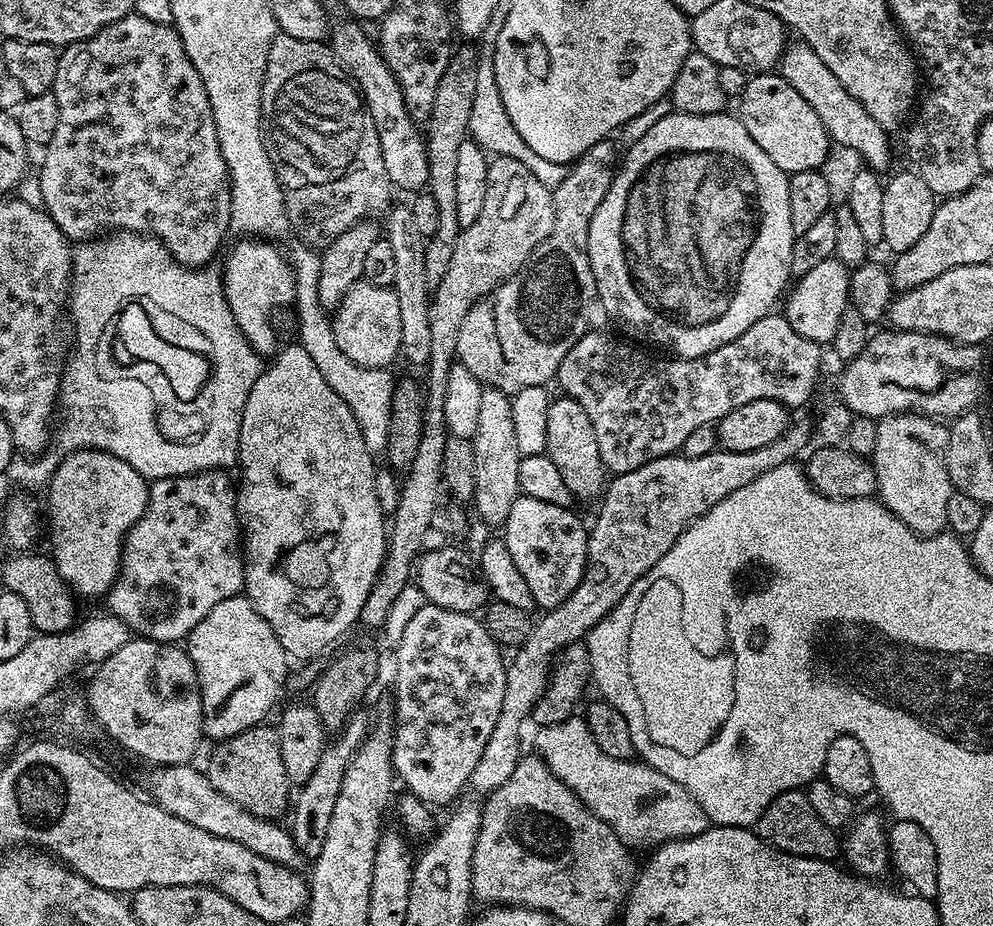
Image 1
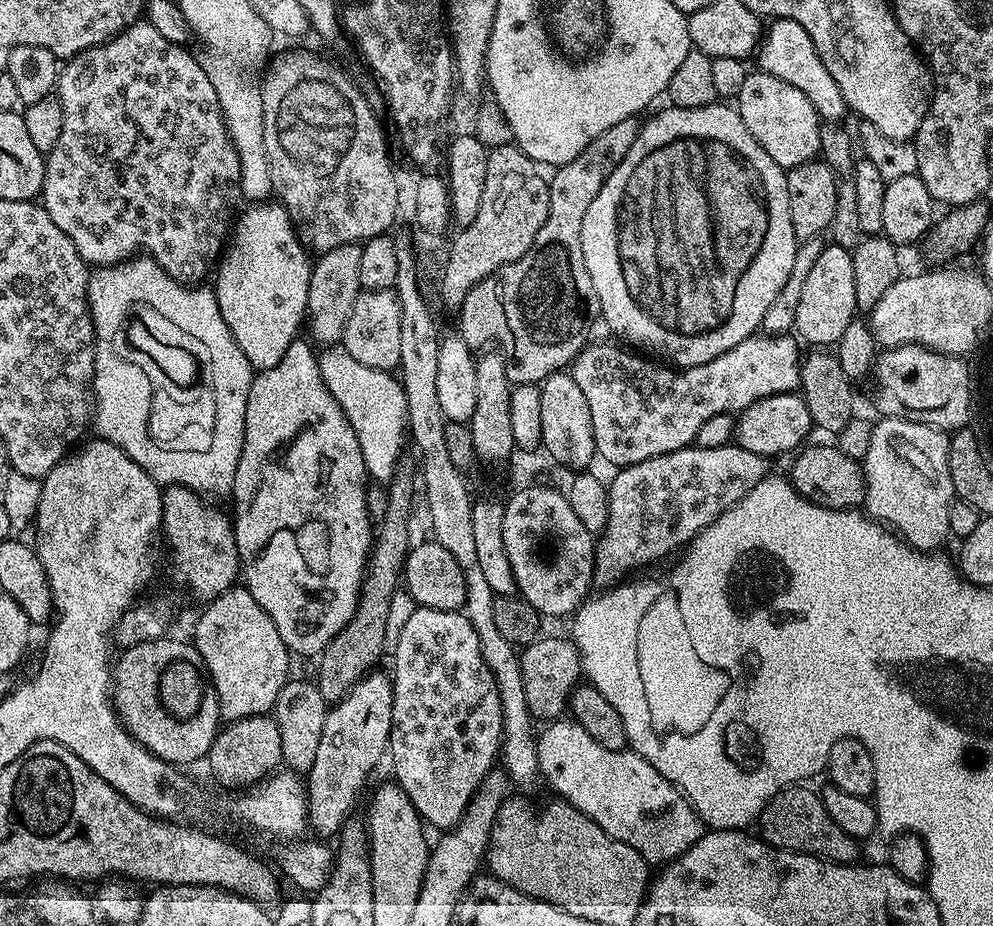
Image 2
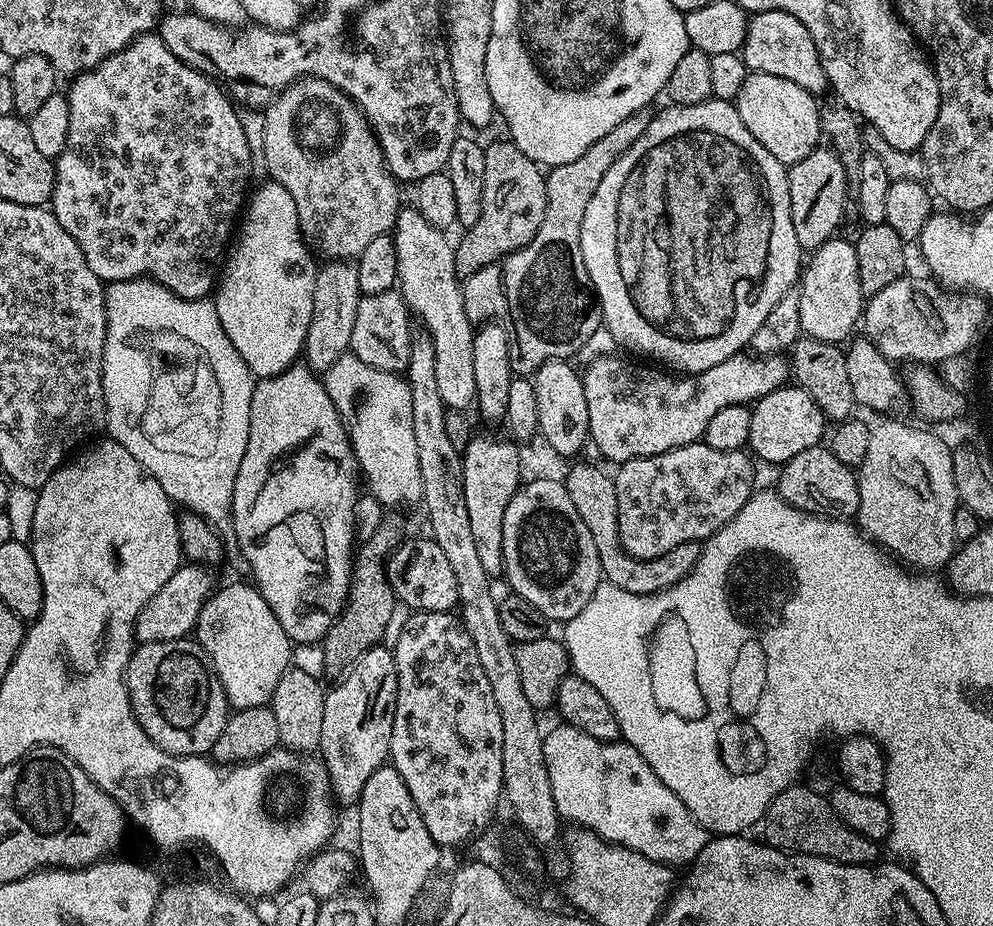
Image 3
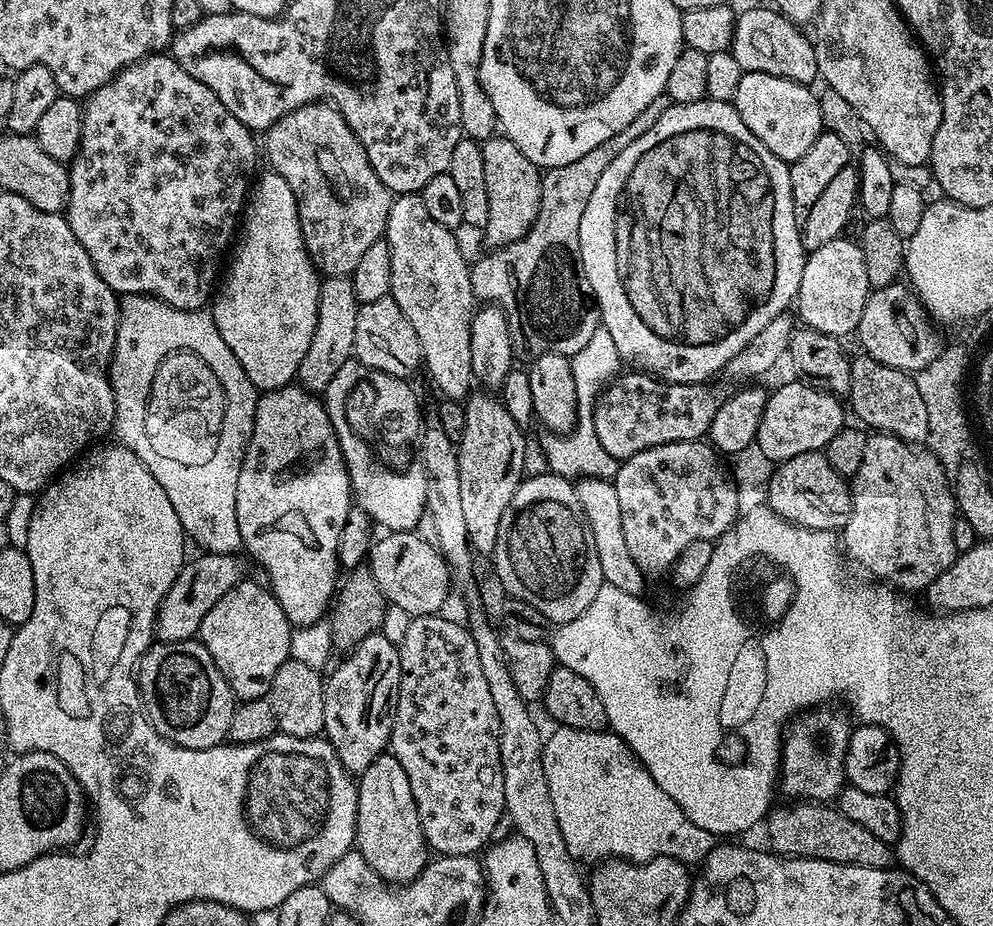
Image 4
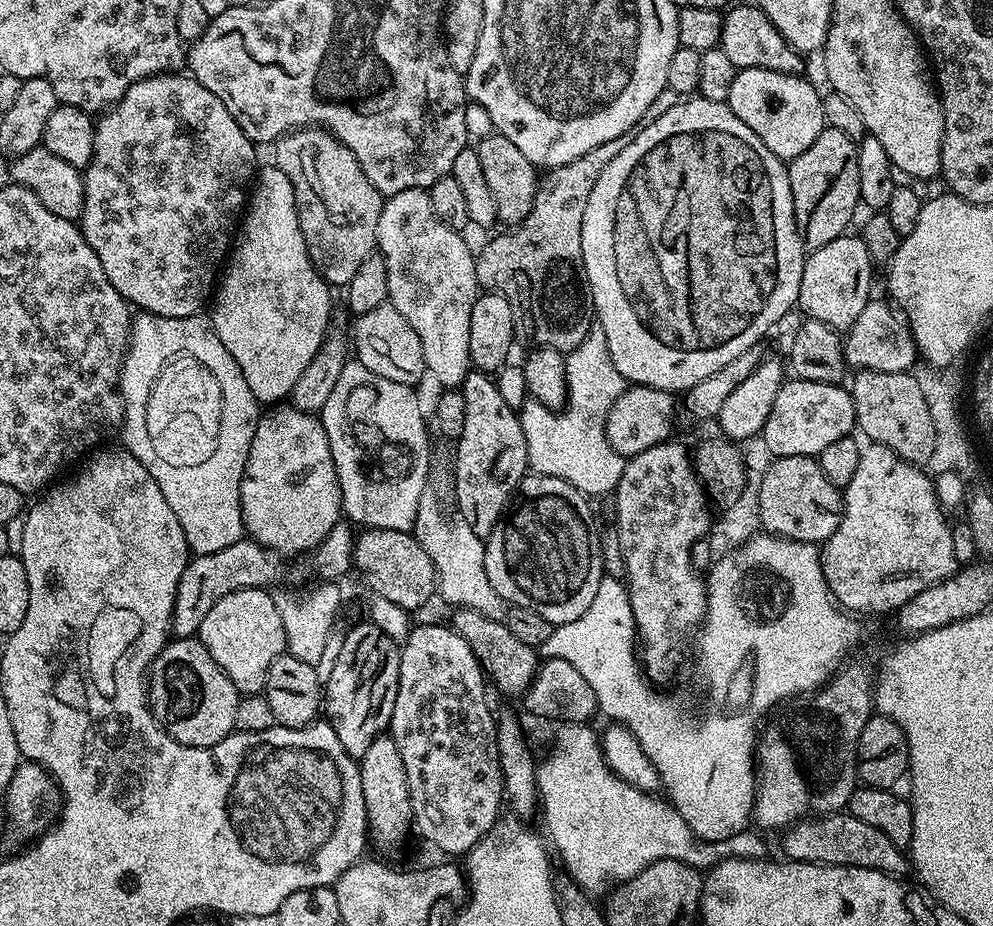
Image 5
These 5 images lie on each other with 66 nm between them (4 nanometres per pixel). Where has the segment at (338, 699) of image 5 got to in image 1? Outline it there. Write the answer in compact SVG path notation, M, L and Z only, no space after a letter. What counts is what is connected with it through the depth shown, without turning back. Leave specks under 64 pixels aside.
M357 710L345 722L343 728L335 733L336 741L329 743L324 749L322 758L318 761L318 767L314 774L305 784L299 785L297 794L294 796L294 803L290 808L290 831L294 842L300 847L300 851L305 857L314 858L322 850L322 842L326 842L326 830L330 826L330 814L334 814L334 804L338 794L342 790L342 778L354 758L354 754L362 746L362 742L370 731L370 720L362 714L363 711Z

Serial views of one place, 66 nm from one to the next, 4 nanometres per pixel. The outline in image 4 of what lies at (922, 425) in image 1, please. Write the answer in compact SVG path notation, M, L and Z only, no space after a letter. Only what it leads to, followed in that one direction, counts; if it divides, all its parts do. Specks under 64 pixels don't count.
M884 432L869 435L862 466L858 466L858 474L851 477L850 487L852 513L842 529L842 552L849 561L861 564L872 575L869 577L904 594L923 593L938 574L954 563L958 555L954 546L954 522L958 518L956 497L949 473L930 451Z

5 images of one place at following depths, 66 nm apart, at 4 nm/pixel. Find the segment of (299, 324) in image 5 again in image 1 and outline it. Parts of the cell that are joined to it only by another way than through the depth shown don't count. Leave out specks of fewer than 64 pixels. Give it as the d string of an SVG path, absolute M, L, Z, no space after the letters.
M240 238L228 256L228 265L222 268L224 293L228 299L234 320L248 340L253 353L267 357L275 353L276 332L268 315L275 308L284 308L296 299L296 271L292 269L289 257L275 248L275 243L264 238Z

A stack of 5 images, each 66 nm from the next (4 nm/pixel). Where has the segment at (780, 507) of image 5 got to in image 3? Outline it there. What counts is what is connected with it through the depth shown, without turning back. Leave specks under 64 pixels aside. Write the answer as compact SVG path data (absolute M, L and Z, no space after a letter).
M817 446L794 454L782 465L778 491L791 508L813 512L815 516L852 518L860 510L860 481L853 469L847 468L826 446Z

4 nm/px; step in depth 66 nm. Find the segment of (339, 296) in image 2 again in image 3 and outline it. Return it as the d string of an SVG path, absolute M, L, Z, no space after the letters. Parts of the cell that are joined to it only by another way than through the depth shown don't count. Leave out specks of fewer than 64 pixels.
M328 262L317 271L314 282L314 314L310 330L306 334L303 363L313 372L323 374L338 362L352 347L354 318L358 314L358 302L361 298L358 286L358 270L352 262Z

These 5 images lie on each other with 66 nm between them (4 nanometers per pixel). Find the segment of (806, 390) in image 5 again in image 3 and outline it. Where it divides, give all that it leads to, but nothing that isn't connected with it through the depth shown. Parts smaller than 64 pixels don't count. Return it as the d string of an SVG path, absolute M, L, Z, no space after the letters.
M785 386L774 390L751 405L751 410L752 417L750 418L747 447L757 461L765 460L782 466L787 460L794 458L794 454L802 454L802 450L817 447L825 439L826 428L824 432L824 427L826 427L826 421L824 412L818 406L818 402L814 402L814 398L810 398L810 394L806 394L806 390L802 390L799 386Z

